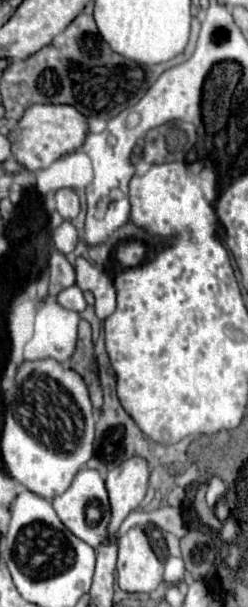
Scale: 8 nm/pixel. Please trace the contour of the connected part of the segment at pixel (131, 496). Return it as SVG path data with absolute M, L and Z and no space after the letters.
M135 455L123 463L119 463L113 471L109 471L105 479L105 487L109 491L111 501L111 527L109 533L115 533L121 521L139 507L149 487L149 463Z

